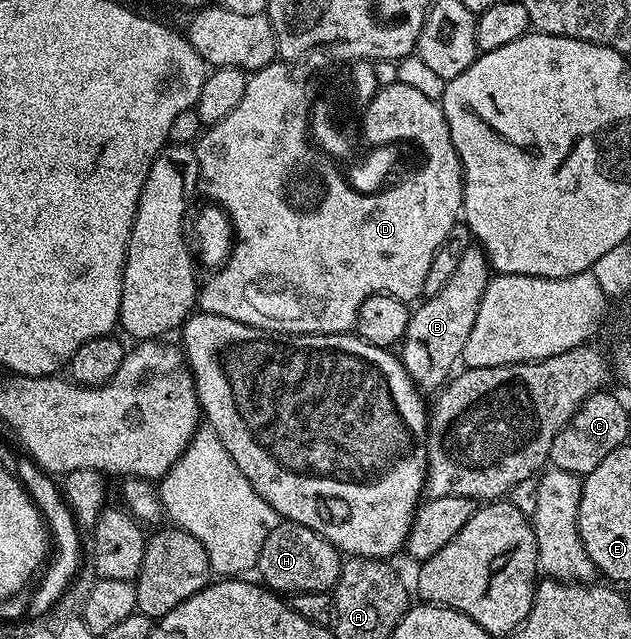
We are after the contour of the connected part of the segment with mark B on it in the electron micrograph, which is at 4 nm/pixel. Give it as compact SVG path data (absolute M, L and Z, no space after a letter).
M471 244L467 246L464 256L460 256L460 264L452 272L448 284L411 309L406 337L400 343L400 357L402 367L410 373L419 390L437 391L446 385L455 369L453 366L459 365L464 344L468 344L468 332L472 332L472 324L476 324L476 312L480 312L480 300L484 300L484 288L491 277L485 250Z

